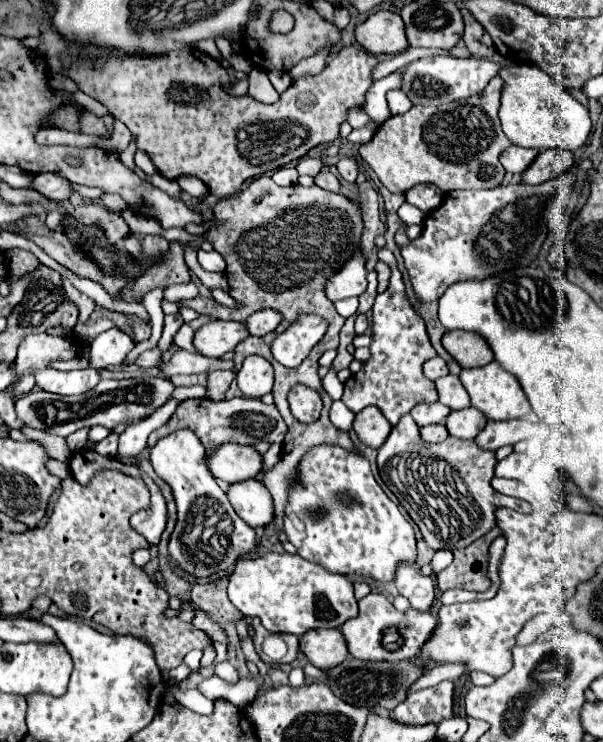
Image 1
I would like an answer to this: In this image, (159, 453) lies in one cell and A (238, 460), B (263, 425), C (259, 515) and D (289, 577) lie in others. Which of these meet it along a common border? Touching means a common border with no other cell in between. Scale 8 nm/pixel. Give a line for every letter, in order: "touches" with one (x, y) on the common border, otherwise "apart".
A: touches (208, 468)
B: touches (187, 430)
C: touches (237, 513)
D: touches (235, 562)

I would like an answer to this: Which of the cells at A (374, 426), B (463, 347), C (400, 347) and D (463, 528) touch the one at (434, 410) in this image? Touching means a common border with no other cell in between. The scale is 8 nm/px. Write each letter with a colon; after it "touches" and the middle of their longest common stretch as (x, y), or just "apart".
A: apart
B: apart
C: touches (421, 403)
D: touches (413, 420)

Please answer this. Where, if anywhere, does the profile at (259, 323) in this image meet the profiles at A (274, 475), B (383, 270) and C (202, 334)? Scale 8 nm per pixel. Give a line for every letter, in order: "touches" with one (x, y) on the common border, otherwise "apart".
A: touches (263, 309)
B: apart
C: touches (246, 327)

